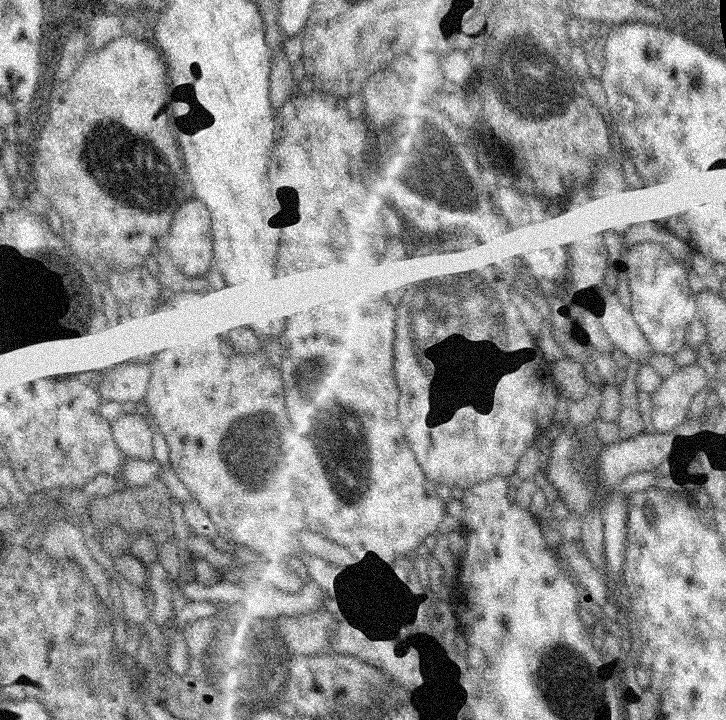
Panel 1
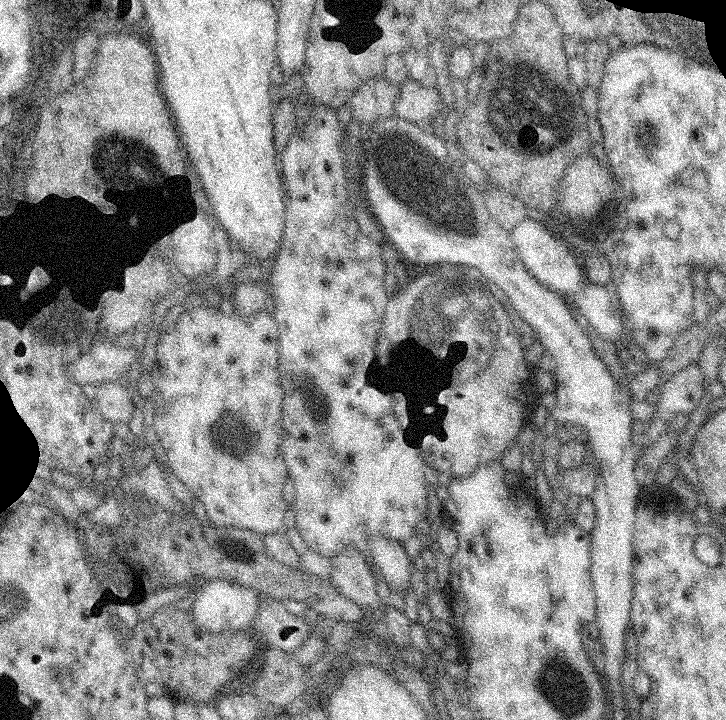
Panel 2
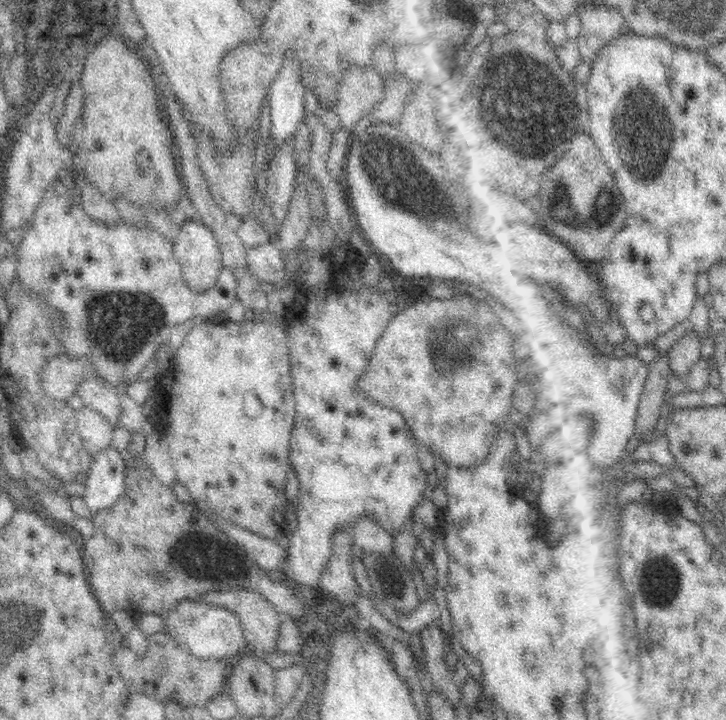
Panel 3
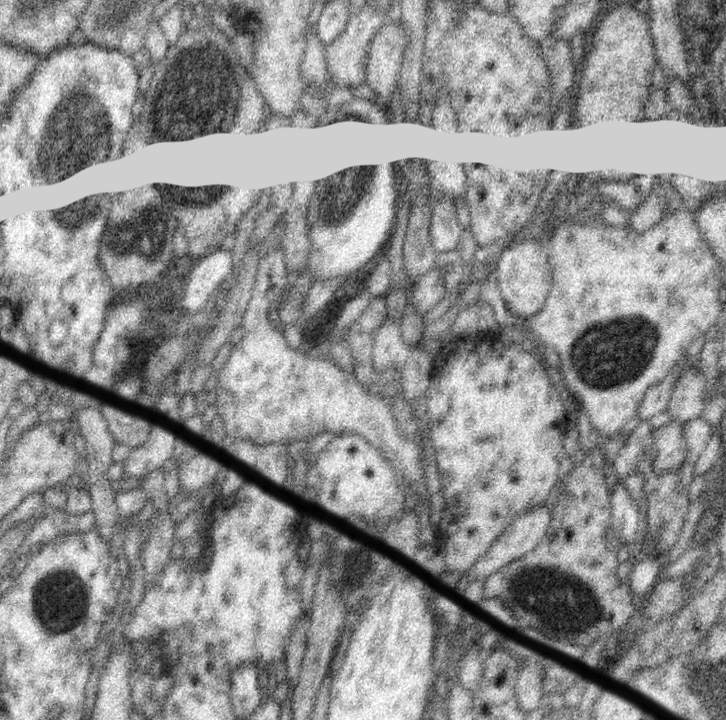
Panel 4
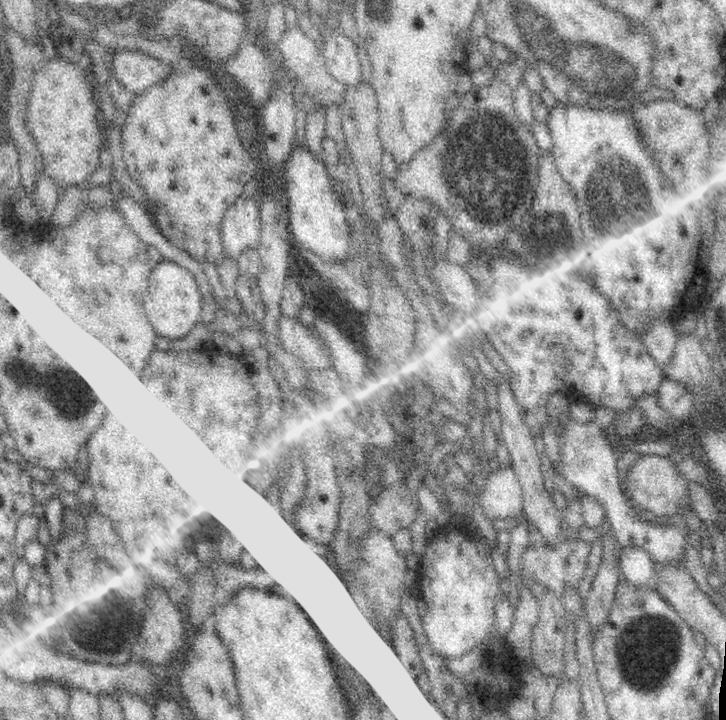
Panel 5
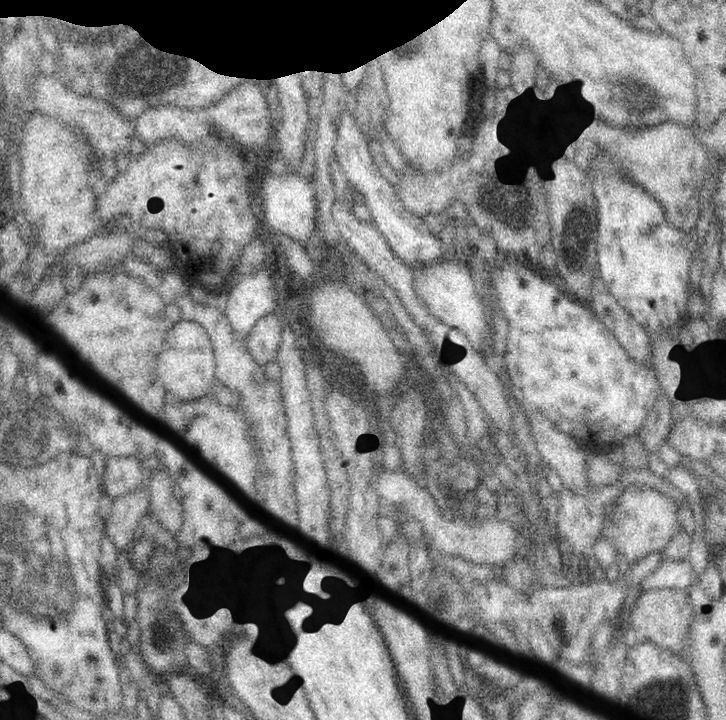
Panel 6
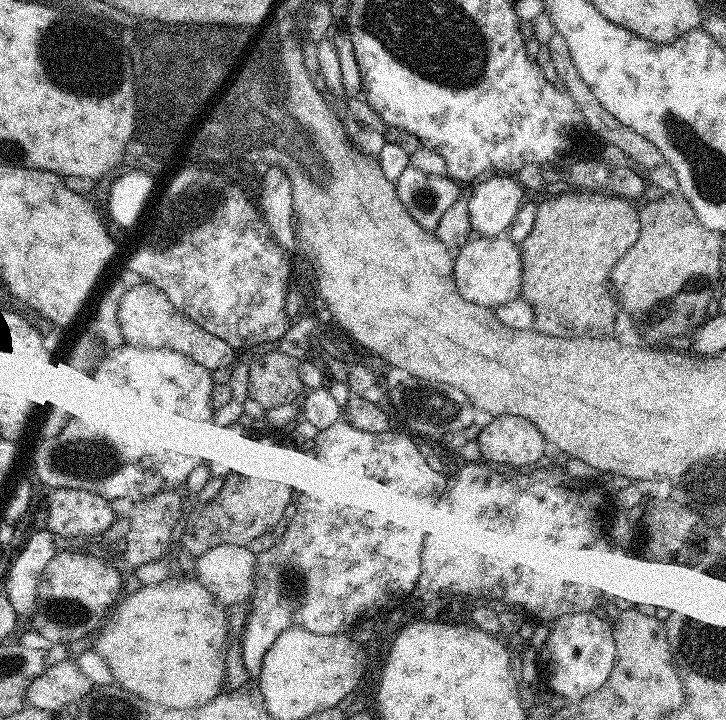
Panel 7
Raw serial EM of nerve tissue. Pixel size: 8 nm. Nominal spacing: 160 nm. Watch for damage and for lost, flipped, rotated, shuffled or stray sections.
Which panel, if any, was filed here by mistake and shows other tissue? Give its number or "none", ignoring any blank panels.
7

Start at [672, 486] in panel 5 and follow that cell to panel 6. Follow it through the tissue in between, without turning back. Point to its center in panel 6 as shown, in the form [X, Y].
[639, 521]

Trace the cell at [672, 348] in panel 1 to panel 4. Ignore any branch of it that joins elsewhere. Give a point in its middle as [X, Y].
[47, 166]

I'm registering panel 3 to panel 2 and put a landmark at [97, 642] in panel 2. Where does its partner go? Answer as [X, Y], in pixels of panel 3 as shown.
[100, 651]

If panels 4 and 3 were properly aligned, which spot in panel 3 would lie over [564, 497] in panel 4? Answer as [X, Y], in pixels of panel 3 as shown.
[160, 477]

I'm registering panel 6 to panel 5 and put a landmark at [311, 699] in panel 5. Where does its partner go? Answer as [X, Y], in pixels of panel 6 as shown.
[380, 693]

